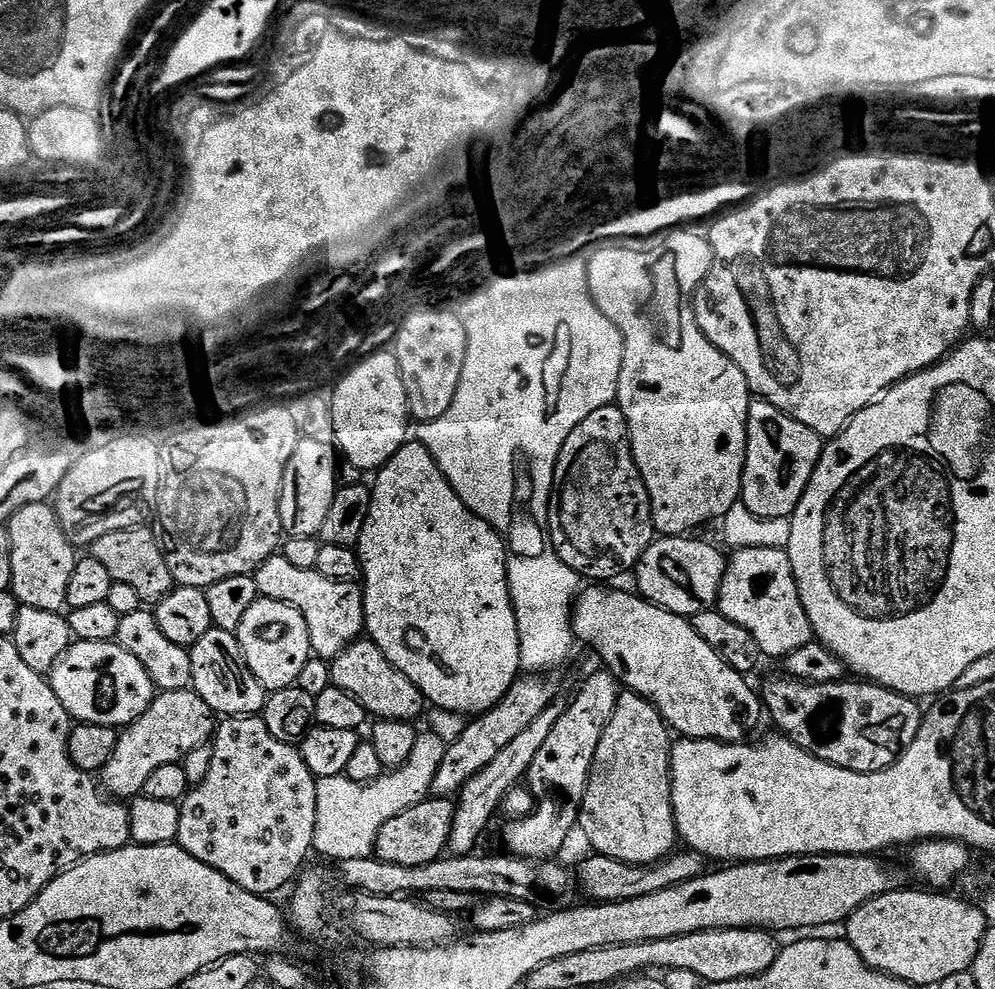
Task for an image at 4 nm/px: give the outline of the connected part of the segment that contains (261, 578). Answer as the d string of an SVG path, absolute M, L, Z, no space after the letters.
M282 554L271 556L256 569L256 585L265 600L277 600L294 605L306 618L306 630L310 634L312 651L321 660L329 662L338 654L361 639L364 627L364 594L360 584L330 582L315 570L298 570L298 566L286 562Z

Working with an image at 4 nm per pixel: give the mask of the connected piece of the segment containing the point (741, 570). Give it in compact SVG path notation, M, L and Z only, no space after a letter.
M737 548L731 555L724 566L719 612L730 618L730 622L738 622L742 630L750 630L765 657L783 658L813 643L812 627L798 594L787 551L782 548Z

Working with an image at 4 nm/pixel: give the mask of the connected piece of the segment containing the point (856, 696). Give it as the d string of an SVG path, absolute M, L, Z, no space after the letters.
M768 680L762 688L762 704L772 715L779 731L787 739L792 740L802 750L811 756L817 756L822 762L830 762L834 766L842 766L846 770L855 772L880 772L883 768L899 760L910 742L916 740L922 719L922 708L911 696L904 696L900 692L891 692L889 688L882 688L871 682L856 682L860 684L808 684L805 680Z

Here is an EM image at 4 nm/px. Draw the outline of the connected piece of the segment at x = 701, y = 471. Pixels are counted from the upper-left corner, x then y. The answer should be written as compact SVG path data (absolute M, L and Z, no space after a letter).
M673 231L661 248L649 252L600 246L586 260L590 294L598 310L618 326L624 339L615 403L628 423L632 453L650 494L652 527L660 536L695 533L695 528L711 520L719 521L730 506L738 503L748 445L748 408L754 399L748 391L746 374L705 338L691 307L679 308L672 301L672 284L680 280L676 272L703 274L712 265L712 247L707 235L682 231Z

